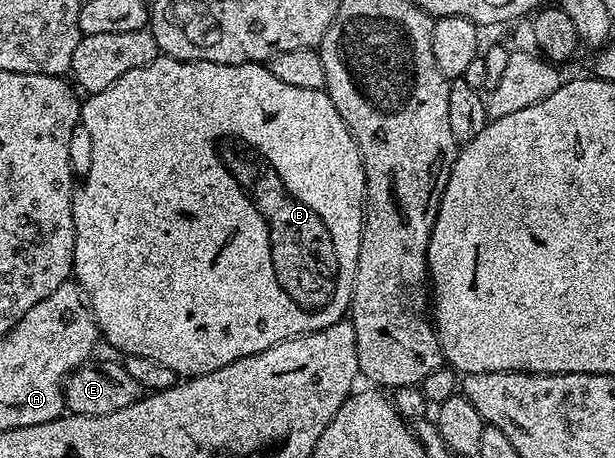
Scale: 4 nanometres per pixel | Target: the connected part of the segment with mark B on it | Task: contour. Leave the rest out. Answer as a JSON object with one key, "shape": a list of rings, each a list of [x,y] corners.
{"shape":[[[160,54],[148,66],[140,66],[136,70],[128,70],[108,90],[91,92],[80,104],[80,128],[90,139],[90,165],[86,168],[86,181],[77,185],[74,201],[72,202],[72,218],[74,219],[74,271],[73,279],[82,287],[89,303],[94,320],[98,323],[98,330],[103,341],[106,340],[126,356],[152,358],[152,362],[160,362],[172,369],[179,378],[203,376],[212,374],[212,370],[220,370],[232,362],[245,356],[260,354],[272,346],[294,336],[307,336],[313,332],[324,330],[332,326],[337,320],[347,315],[350,306],[350,295],[358,269],[358,255],[362,241],[362,222],[364,219],[364,205],[366,202],[366,175],[362,165],[362,155],[350,133],[350,127],[340,118],[340,110],[332,102],[332,98],[321,88],[304,90],[300,86],[288,86],[288,82],[280,82],[276,74],[272,74],[265,63],[261,64],[217,64],[207,60],[178,60],[175,56]]]}

